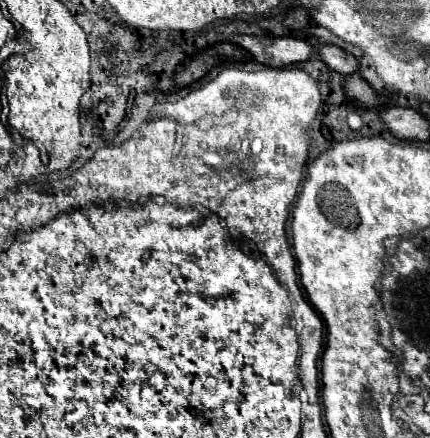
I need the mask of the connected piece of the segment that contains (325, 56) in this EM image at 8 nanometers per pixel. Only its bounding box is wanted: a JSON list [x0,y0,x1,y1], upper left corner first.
[318,45,358,75]

